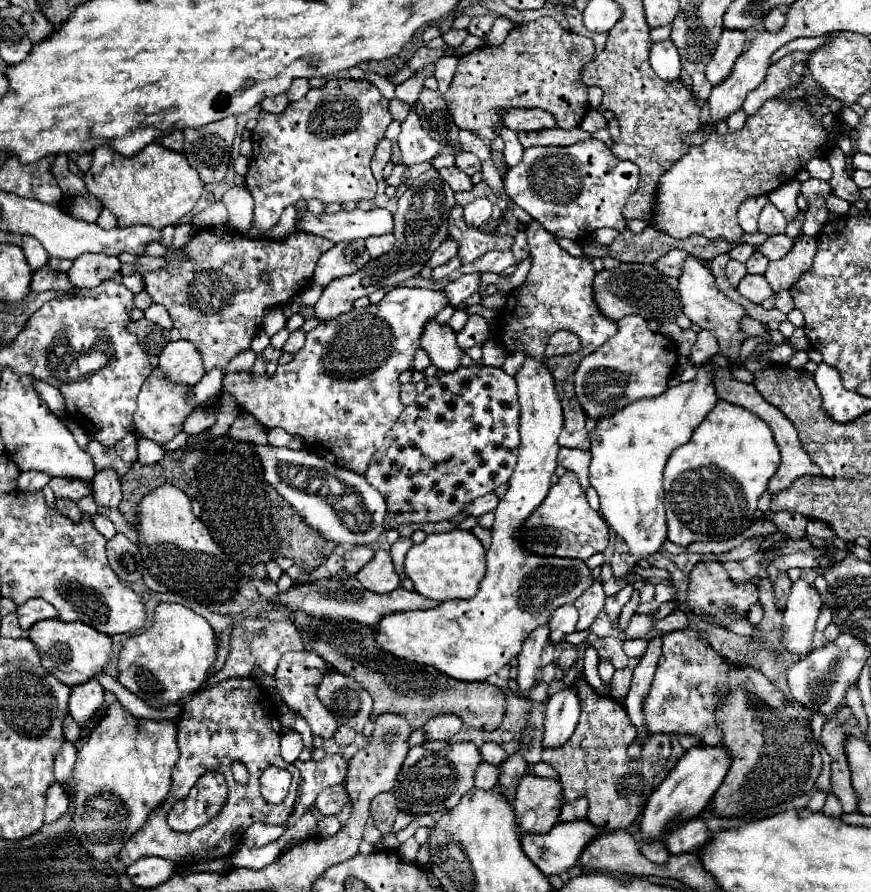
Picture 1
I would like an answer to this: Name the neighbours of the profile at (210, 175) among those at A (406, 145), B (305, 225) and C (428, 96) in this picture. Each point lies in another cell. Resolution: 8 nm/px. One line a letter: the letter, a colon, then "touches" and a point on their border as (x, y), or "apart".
A: apart
B: apart
C: apart

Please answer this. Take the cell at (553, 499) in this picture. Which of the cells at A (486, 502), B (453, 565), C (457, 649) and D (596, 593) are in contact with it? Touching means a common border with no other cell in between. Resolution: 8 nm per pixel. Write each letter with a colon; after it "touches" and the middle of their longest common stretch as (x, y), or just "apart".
A: apart
B: apart
C: touches (539, 554)
D: apart

